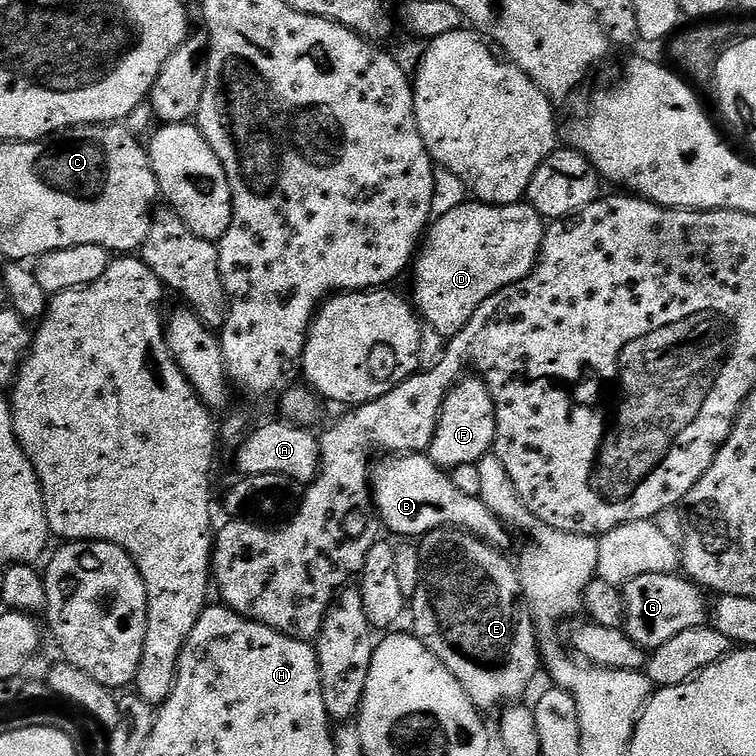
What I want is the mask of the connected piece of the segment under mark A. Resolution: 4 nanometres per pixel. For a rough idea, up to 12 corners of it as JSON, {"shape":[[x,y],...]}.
{"shape":[[296,422],[253,427],[239,441],[241,477],[307,486],[320,471],[317,433]]}

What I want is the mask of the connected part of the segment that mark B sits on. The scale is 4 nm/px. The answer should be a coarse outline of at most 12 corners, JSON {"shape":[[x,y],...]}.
{"shape":[[427,454],[370,473],[381,525],[400,538],[459,528],[507,549],[510,529]]}

